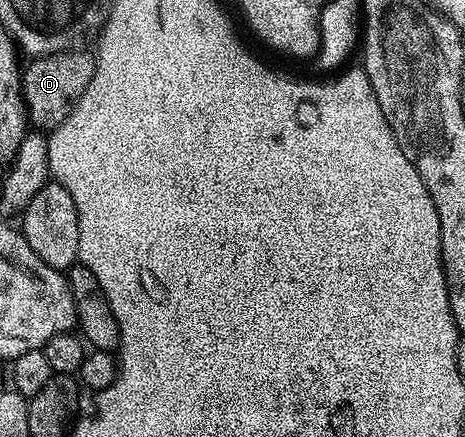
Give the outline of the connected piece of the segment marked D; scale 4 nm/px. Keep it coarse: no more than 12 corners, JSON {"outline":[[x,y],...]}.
{"outline":[[91,51],[38,56],[20,90],[31,127],[67,118],[94,78]]}

